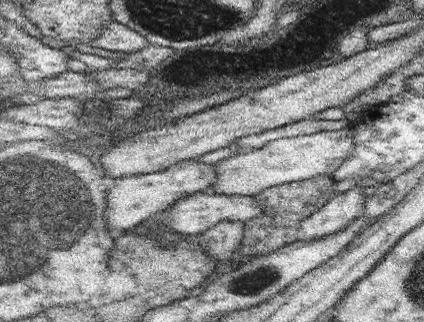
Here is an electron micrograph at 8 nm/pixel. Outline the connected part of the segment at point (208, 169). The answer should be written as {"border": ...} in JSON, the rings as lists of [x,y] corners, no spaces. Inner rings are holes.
{"border":[[[188,159],[170,167],[166,171],[150,174],[138,174],[116,179],[108,195],[108,217],[110,238],[118,238],[126,233],[121,229],[132,229],[144,221],[150,221],[156,215],[162,215],[174,208],[186,195],[199,191],[212,193],[211,187],[219,180],[218,169],[214,165],[202,163],[196,159]]]}

